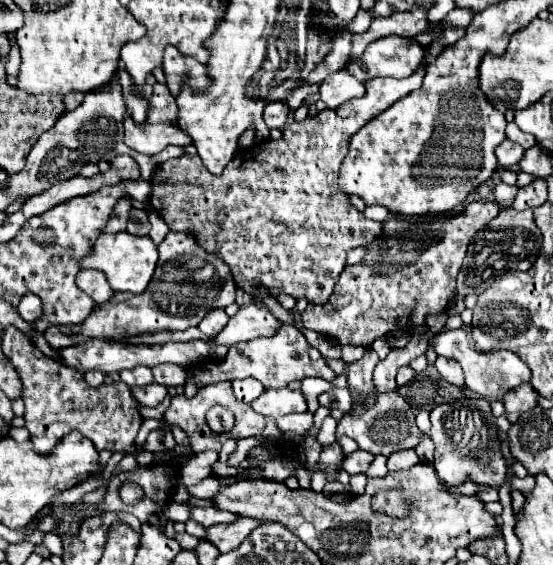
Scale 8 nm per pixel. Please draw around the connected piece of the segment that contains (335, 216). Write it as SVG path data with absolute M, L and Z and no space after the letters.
M423 66L409 78L375 78L369 80L367 94L363 98L349 100L333 110L321 110L317 116L307 116L303 122L287 122L279 140L255 142L235 154L233 162L215 176L205 170L199 156L181 156L159 164L151 178L149 204L161 214L171 230L197 232L197 240L209 254L217 254L233 274L237 286L247 294L253 294L253 284L261 282L273 296L289 294L293 298L305 296L311 304L323 304L337 284L341 270L345 268L345 254L351 248L367 246L381 234L381 222L365 218L351 202L349 196L337 186L337 174L347 154L351 136L365 126L373 116L389 108L393 102L411 94L421 86Z

